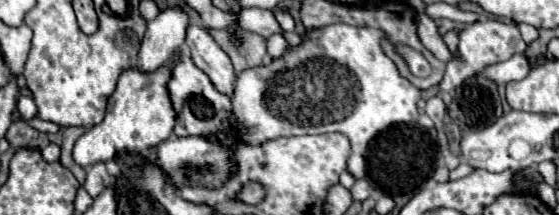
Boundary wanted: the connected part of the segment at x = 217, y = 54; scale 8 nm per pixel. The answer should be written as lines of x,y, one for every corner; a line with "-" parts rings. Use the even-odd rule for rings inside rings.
199,24
187,26
187,38
185,44
191,50
191,58
197,68
201,68
213,82
213,86
231,96
235,86
235,72
229,56
223,52
223,48
213,40
213,36

